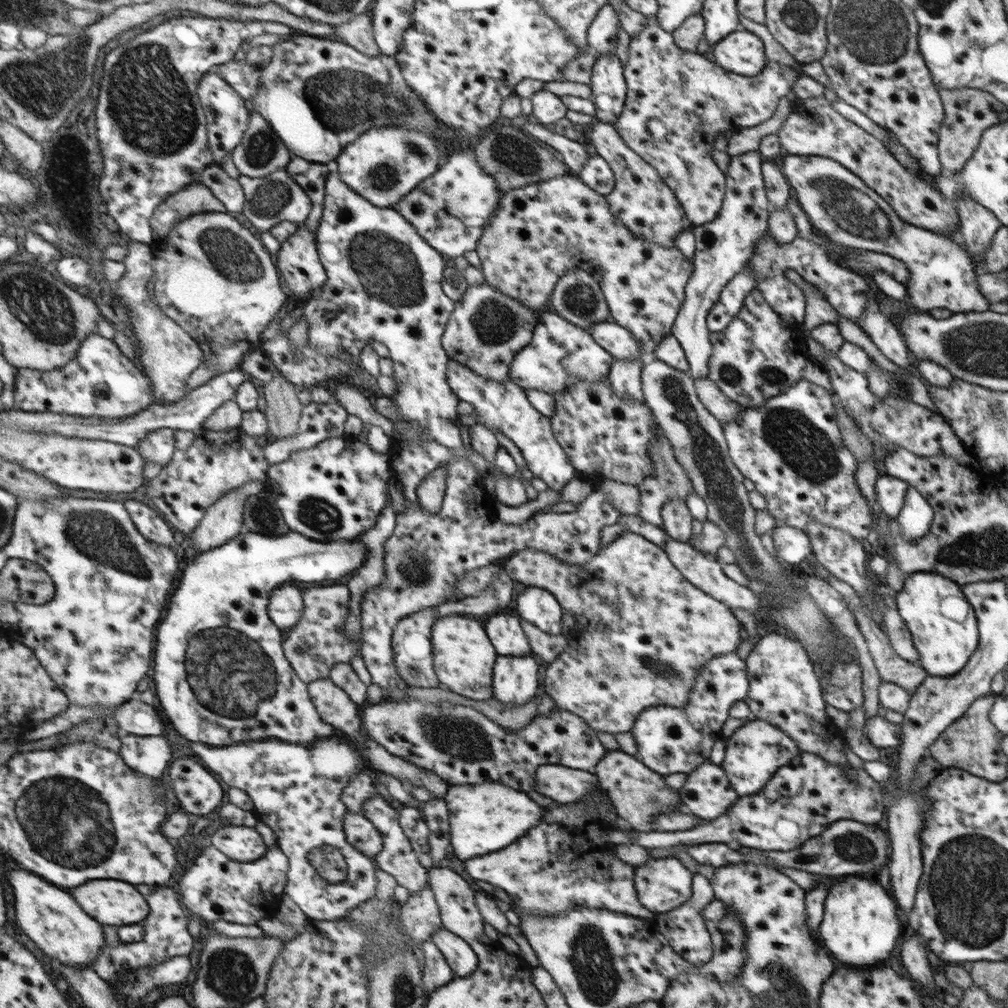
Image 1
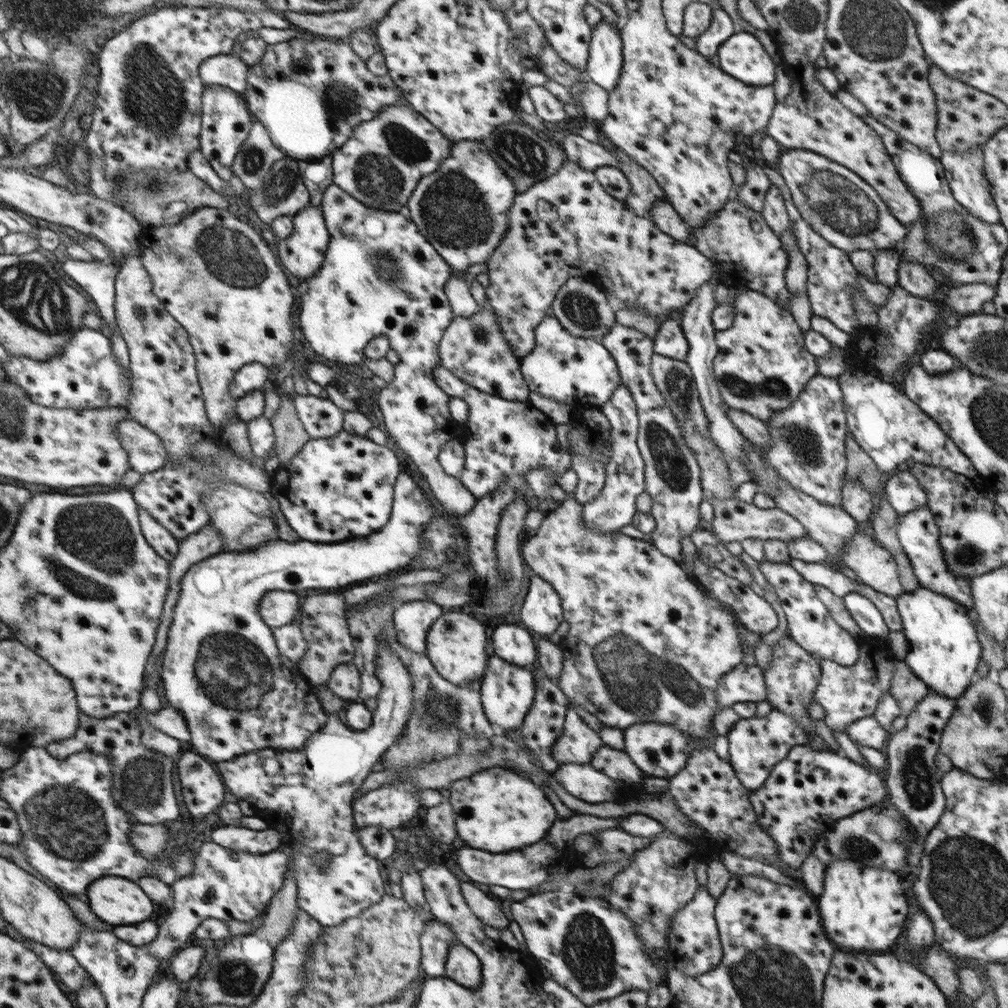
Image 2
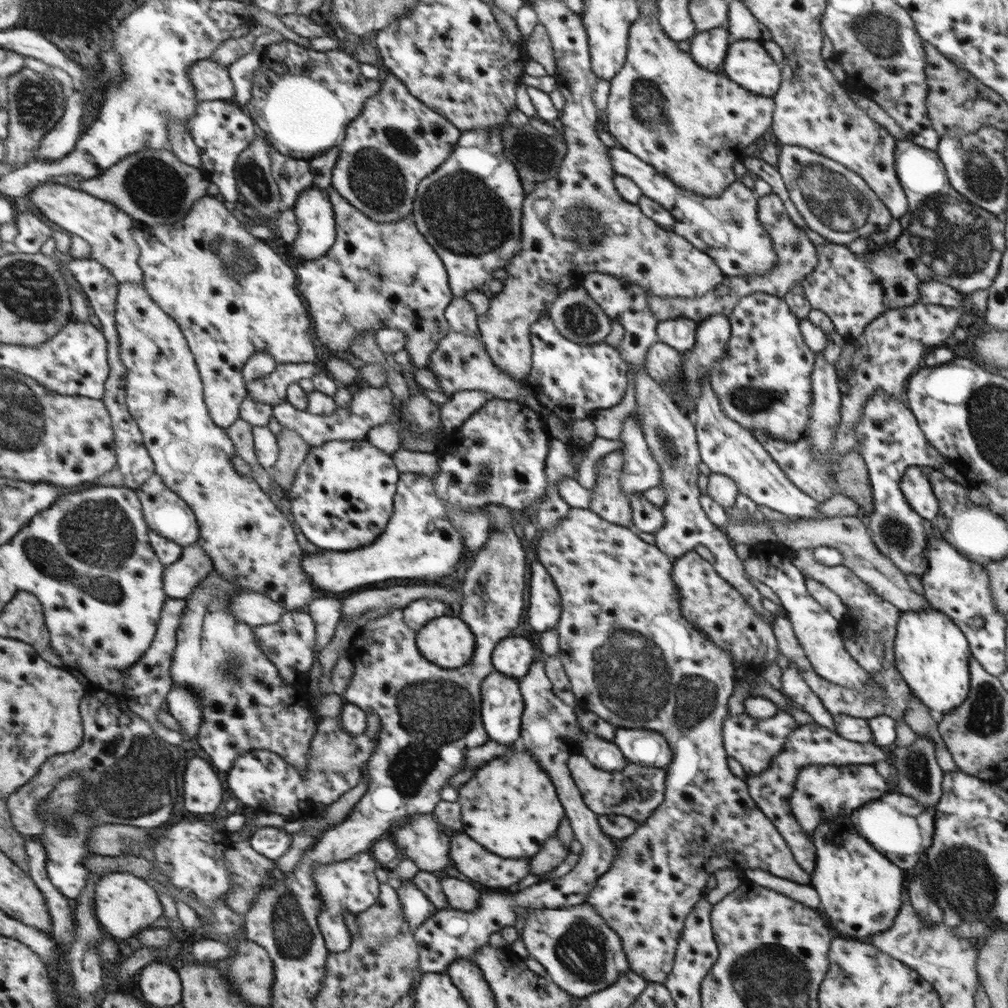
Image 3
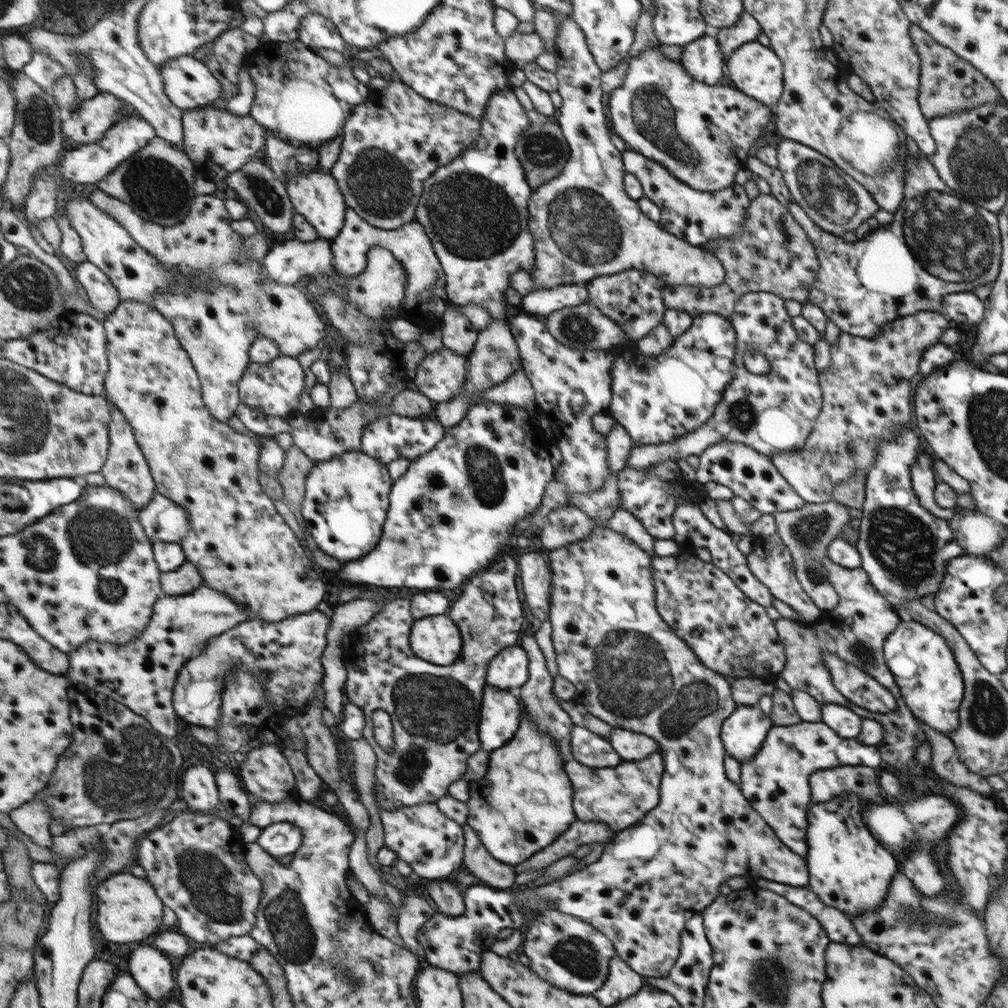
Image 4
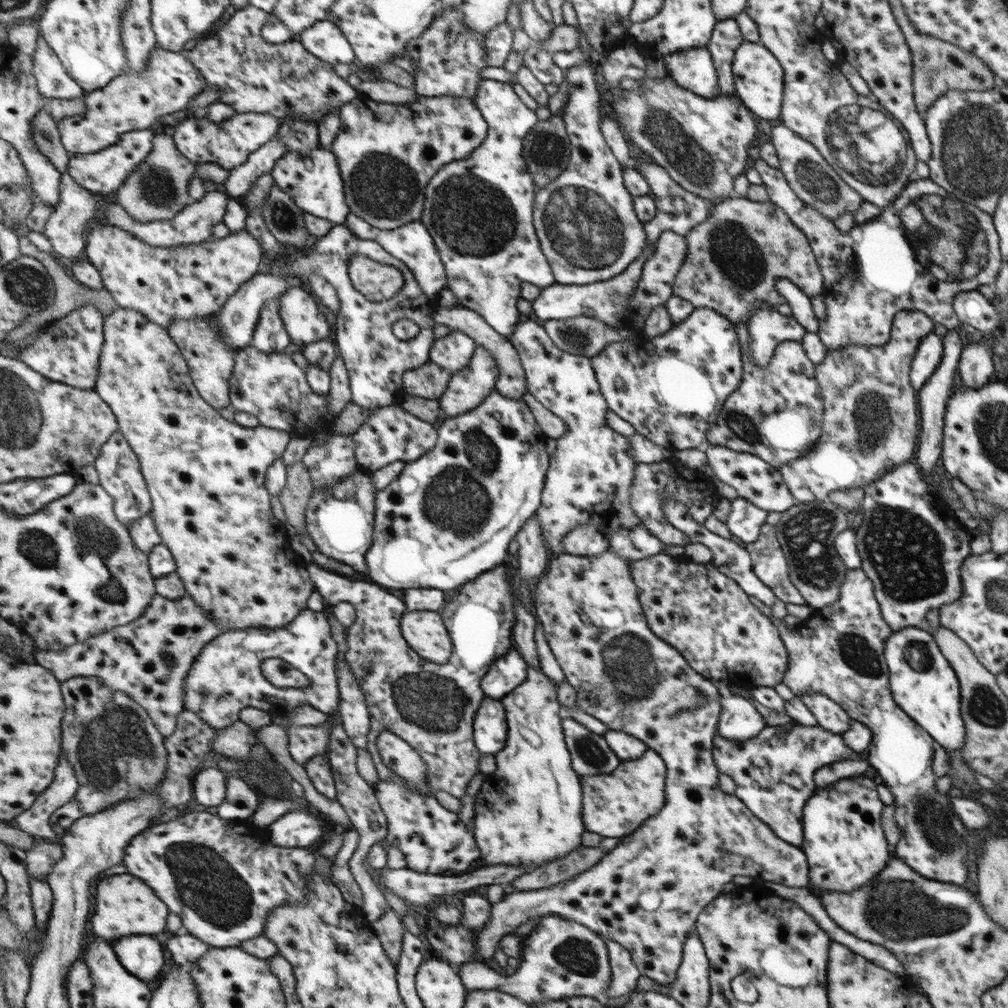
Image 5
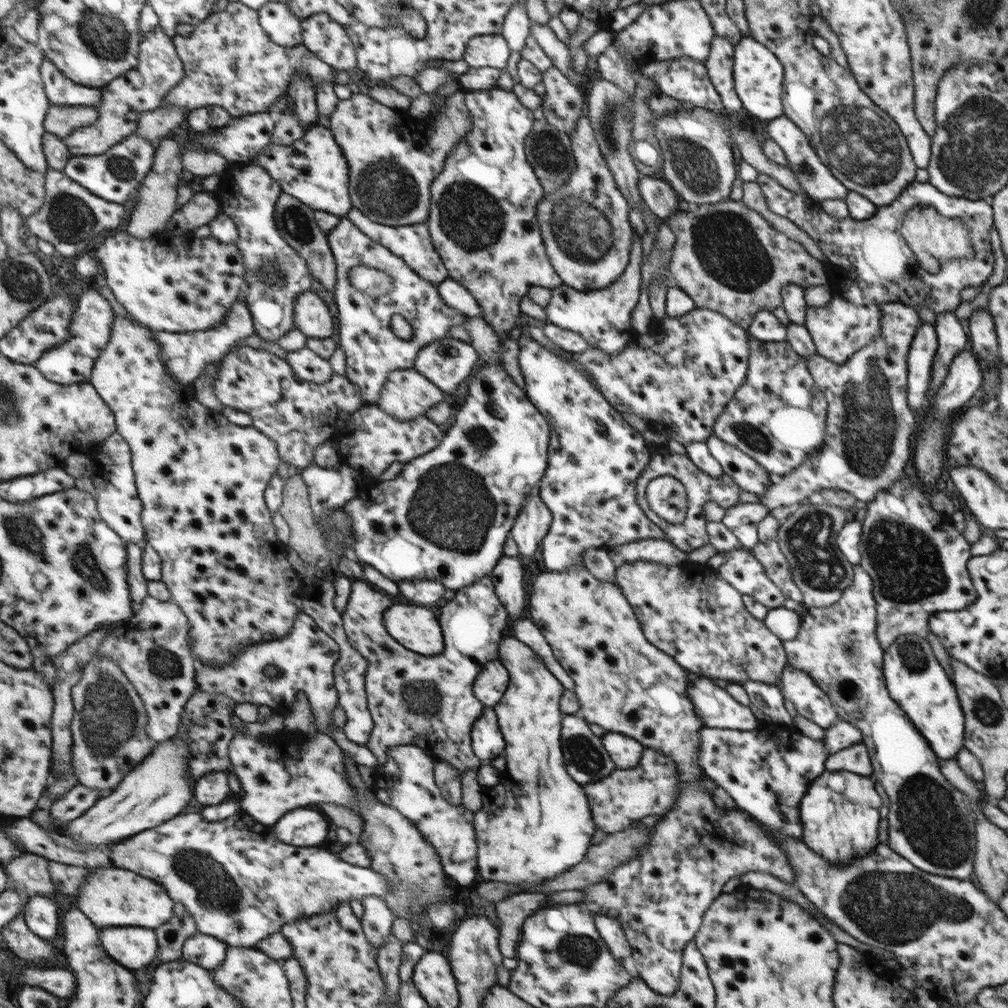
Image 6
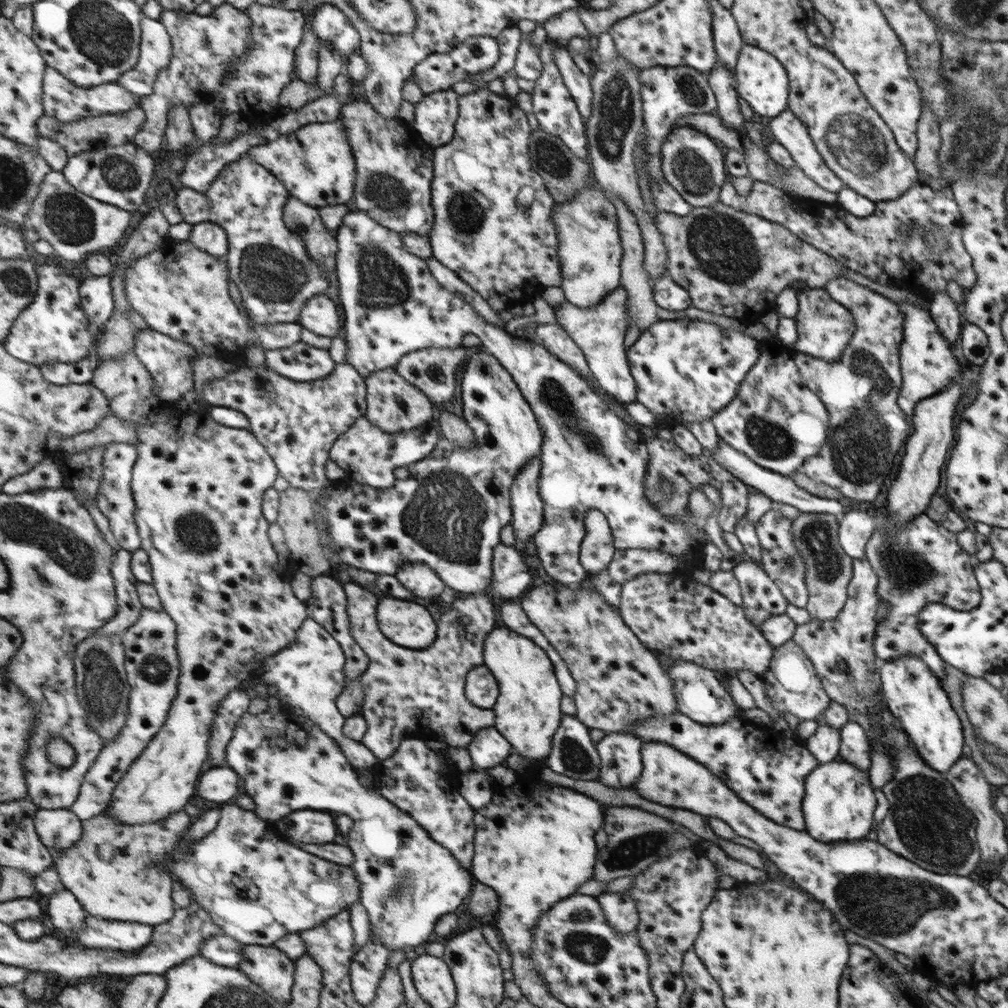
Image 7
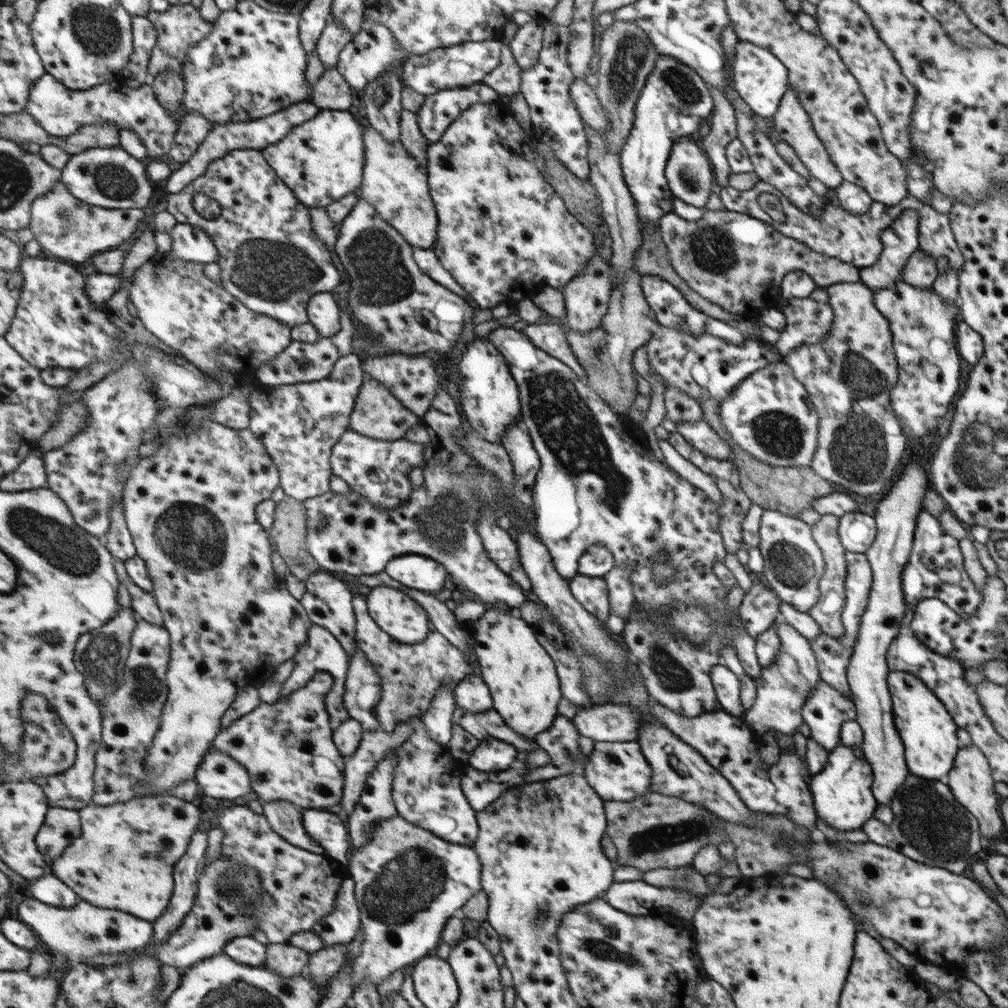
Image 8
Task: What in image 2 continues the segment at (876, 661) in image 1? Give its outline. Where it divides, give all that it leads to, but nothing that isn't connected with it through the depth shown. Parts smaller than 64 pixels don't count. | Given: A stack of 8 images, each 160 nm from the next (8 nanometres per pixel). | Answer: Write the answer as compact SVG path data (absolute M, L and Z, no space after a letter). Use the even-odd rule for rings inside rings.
M893 659L892 684L890 696L897 702L900 715L907 718L913 714L913 708L928 694L928 688L916 677L905 661Z

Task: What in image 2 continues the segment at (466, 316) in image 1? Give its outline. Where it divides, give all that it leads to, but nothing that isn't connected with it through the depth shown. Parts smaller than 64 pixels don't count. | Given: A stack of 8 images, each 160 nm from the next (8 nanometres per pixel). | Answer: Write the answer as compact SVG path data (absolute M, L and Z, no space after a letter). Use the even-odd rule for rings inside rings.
M487 301L482 305L478 303L478 311L470 317L454 316L452 319L453 326L449 326L449 330L445 329L445 338L440 339L440 366L446 368L460 381L487 394L516 401L528 400L531 391L520 373L519 360L505 342L500 324L489 303Z

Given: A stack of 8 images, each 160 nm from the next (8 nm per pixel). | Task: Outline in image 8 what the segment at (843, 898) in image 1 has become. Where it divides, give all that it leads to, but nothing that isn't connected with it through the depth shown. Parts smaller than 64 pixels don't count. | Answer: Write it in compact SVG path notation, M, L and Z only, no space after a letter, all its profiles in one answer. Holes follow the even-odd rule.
M841 744L827 754L823 768L810 775L808 789L815 804L816 818L820 818L836 831L861 829L871 819L875 810L875 798L872 794L872 768L865 761L863 752Z

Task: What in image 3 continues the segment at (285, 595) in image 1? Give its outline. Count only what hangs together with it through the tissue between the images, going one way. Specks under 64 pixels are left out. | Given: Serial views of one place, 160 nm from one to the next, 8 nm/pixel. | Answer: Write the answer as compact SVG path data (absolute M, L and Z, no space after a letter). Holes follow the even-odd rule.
M240 591L228 598L228 609L240 620L253 626L275 624L287 610L280 602L261 591Z

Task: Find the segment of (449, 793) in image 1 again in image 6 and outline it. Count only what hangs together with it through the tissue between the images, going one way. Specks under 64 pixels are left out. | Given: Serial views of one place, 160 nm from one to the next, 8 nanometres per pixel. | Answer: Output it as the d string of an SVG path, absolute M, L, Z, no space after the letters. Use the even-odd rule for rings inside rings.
M512 635L500 641L497 660L504 664L510 674L503 698L499 704L491 707L505 741L505 774L500 775L497 784L482 788L480 792L481 804L475 820L477 866L481 880L506 882L522 886L521 892L534 892L543 881L556 877L556 874L571 869L583 860L591 845L590 838L595 833L596 824L593 823L591 804L584 786L567 774L561 762L559 737L563 712L559 703L564 688L544 665L540 655Z

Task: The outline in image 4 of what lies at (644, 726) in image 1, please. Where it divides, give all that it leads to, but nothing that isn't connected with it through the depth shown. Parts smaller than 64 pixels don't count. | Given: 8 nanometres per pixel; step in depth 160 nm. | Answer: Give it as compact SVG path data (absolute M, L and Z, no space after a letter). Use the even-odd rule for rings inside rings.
M613 727L607 740L622 761L641 761L648 758L649 755L659 752L654 738L629 730Z

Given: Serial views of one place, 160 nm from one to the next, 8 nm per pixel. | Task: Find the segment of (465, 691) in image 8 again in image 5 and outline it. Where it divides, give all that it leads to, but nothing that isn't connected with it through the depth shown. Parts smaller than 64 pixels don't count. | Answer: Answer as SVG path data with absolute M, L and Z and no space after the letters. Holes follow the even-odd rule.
M514 648L488 666L487 672L481 677L481 692L487 698L501 700L525 680L525 661Z

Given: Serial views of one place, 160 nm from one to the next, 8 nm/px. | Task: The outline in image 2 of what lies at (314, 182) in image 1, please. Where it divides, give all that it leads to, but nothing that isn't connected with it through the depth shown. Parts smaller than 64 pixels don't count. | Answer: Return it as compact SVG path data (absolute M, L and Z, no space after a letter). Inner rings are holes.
M323 158L321 162L303 162L300 171L311 194L310 204L322 209L324 192L334 183L334 158Z

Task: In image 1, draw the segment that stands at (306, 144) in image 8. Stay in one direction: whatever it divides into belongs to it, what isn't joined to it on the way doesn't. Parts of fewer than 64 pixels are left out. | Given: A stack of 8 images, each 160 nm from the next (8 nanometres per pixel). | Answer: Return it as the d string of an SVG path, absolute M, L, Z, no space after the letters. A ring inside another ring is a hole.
M301 224L297 233L281 244L277 262L289 290L302 298L313 290L321 289L328 282L317 249L317 231L309 231Z

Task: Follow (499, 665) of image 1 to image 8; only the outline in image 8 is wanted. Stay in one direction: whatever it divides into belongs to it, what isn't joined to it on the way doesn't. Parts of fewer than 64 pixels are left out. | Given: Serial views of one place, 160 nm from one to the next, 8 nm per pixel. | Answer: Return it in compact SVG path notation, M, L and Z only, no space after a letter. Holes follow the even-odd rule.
M485 738L473 748L469 756L469 764L479 772L493 774L515 764L518 760L516 748L501 739Z

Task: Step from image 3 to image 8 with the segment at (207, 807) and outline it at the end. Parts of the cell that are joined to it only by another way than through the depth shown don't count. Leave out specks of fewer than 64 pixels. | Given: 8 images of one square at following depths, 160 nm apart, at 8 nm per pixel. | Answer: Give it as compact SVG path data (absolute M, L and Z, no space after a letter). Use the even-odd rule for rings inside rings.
M215 746L211 747L209 753L205 755L204 762L197 769L195 779L200 784L203 794L211 798L237 802L239 798L243 798L244 801L254 796L252 778L249 771L241 763L231 758L231 756L223 753L223 751L217 751Z

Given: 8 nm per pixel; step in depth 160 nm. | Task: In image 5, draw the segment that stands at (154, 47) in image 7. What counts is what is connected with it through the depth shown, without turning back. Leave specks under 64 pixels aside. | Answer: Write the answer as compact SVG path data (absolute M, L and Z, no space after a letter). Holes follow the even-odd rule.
M156 45L145 72L121 74L107 86L87 93L83 99L88 109L83 114L59 121L64 147L72 154L93 154L117 144L125 133L157 129L159 116L187 112L194 98L202 94L206 84L206 76L189 57Z

